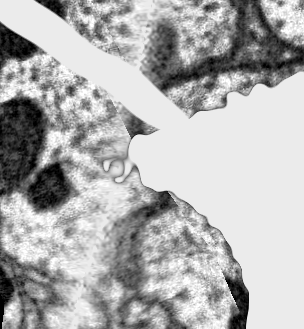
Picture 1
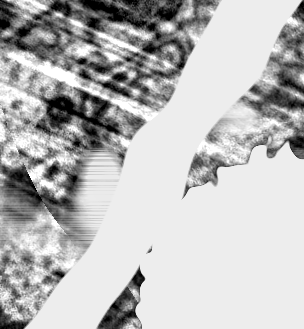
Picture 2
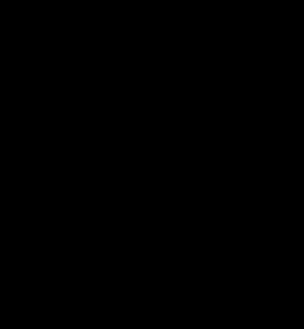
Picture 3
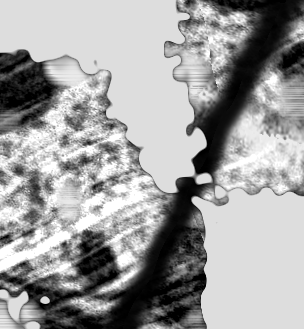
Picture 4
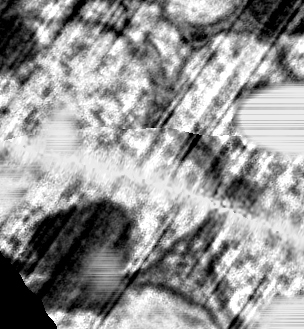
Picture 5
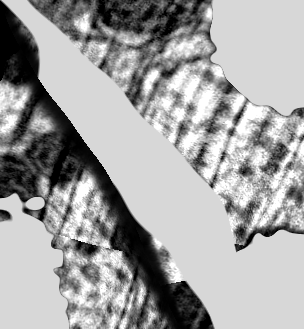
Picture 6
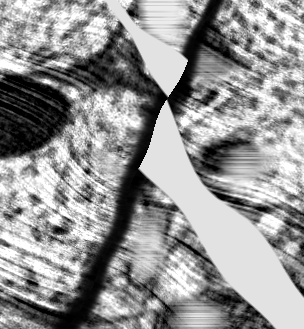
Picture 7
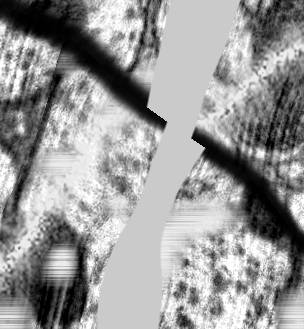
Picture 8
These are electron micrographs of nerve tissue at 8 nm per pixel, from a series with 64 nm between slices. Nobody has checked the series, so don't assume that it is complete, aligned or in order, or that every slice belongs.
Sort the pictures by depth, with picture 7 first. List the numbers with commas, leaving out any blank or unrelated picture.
7, 2, 4, 1, 8, 5, 6

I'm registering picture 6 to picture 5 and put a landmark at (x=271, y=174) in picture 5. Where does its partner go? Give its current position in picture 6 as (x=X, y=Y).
(x=93, y=218)

